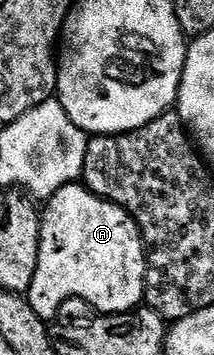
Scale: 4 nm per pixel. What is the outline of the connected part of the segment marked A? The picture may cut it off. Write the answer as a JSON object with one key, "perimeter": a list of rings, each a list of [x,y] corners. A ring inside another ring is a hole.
{"perimeter":[[[75,183],[73,185],[66,185],[60,191],[56,191],[45,202],[44,208],[40,213],[40,220],[42,222],[42,230],[40,231],[40,239],[38,240],[38,266],[36,267],[36,275],[30,284],[30,291],[28,300],[30,306],[36,311],[36,315],[40,315],[43,321],[50,323],[55,320],[54,317],[58,313],[58,308],[61,307],[65,301],[70,301],[75,297],[78,301],[87,301],[92,308],[98,309],[99,314],[109,315],[111,313],[129,313],[143,304],[146,295],[146,246],[142,240],[142,232],[138,230],[138,225],[134,218],[126,212],[125,209],[118,205],[113,205],[110,201],[98,197],[95,193],[91,193],[86,188],[85,184]]]}

